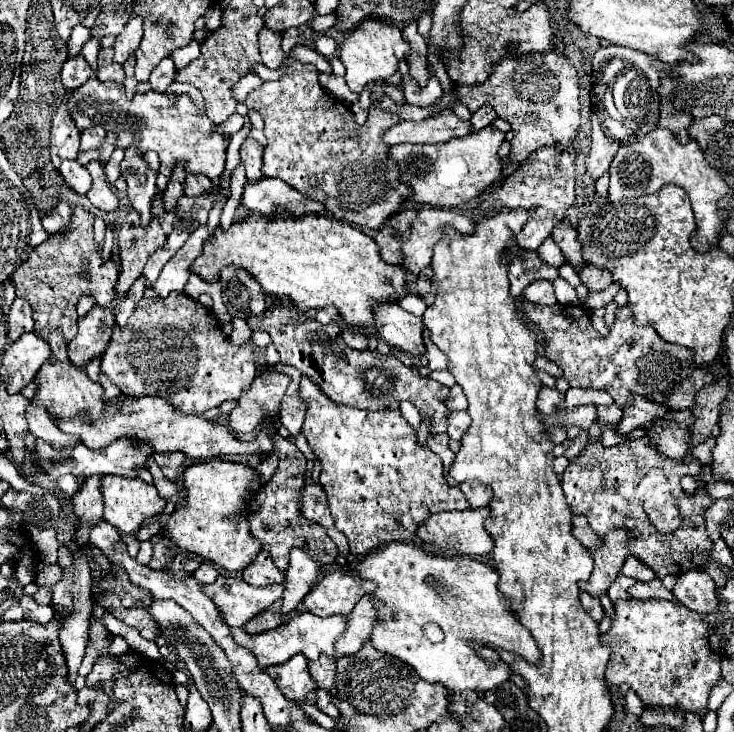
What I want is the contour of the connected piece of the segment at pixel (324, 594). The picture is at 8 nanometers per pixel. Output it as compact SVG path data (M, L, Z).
M343 569L327 571L305 595L303 607L317 617L349 617L355 603L363 595L371 595L371 591L375 591L373 581L353 577Z

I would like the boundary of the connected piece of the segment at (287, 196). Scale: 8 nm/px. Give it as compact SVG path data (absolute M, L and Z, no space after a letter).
M261 179L257 183L247 183L243 191L243 205L263 215L273 215L277 205L287 207L293 215L325 213L325 207L321 207L321 203L305 199L305 195L301 195L281 179Z

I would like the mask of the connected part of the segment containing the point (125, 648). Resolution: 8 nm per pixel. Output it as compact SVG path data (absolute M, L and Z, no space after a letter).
M114 636L111 644L106 649L112 656L124 655L131 651L129 645L123 637Z

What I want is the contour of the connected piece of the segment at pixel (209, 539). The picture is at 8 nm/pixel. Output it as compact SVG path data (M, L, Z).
M215 459L189 465L183 471L183 485L187 491L185 509L175 509L171 515L157 515L153 519L147 519L143 525L159 521L161 533L169 537L179 549L205 557L217 567L243 571L261 549L259 541L251 537L247 527L249 505L245 505L245 511L241 515L235 513L235 509L241 505L241 497L247 493L247 485L253 479L257 479L257 473L241 463Z

